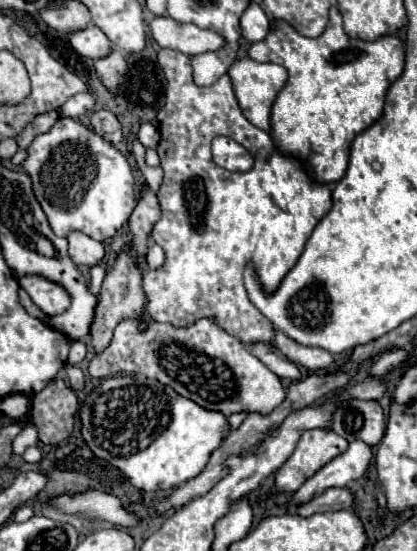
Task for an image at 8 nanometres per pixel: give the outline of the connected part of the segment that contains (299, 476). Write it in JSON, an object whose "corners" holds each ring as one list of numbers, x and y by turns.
{"corners":[[313,429,305,431,293,455,277,469,275,487,279,493,295,493,309,477,313,477,325,463,341,455,347,441,333,431]]}

